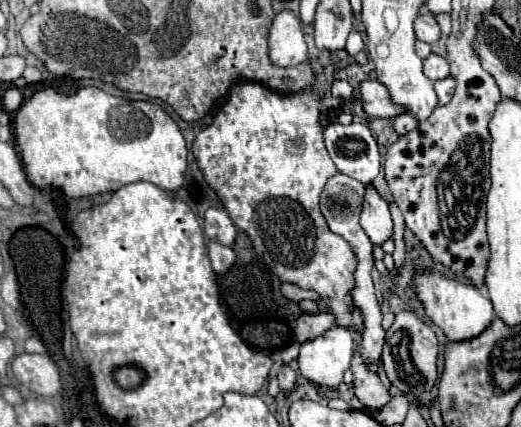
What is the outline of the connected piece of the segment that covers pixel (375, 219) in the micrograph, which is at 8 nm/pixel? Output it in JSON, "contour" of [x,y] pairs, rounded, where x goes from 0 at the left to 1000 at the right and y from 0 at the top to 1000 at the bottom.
{"contour":[[[712,431],[701,436],[701,464],[693,482],[693,534],[701,539],[716,576],[731,576],[754,548],[747,478]]]}

